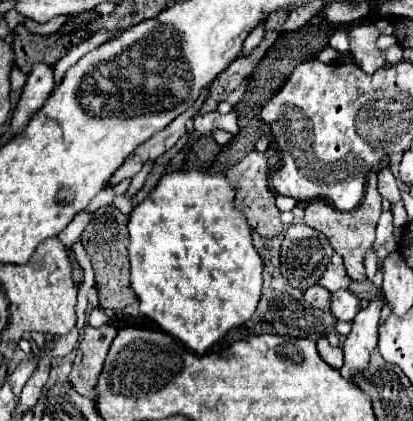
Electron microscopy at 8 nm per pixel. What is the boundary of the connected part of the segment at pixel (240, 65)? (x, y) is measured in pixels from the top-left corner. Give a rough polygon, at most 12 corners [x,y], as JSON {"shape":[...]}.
{"shape":[[265,31],[263,41],[247,57],[239,57],[209,85],[203,113],[213,111],[219,101],[253,71],[257,61],[279,37]]}

